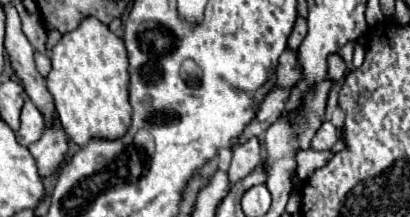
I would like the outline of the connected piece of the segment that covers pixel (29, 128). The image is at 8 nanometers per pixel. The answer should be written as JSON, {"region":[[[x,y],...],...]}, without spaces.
{"region":[[[26,100],[24,108],[22,108],[20,120],[22,120],[22,126],[16,132],[16,138],[18,138],[18,142],[22,146],[30,146],[32,142],[36,142],[42,136],[42,132],[46,128],[44,116],[42,116],[42,112],[30,100]]]}

